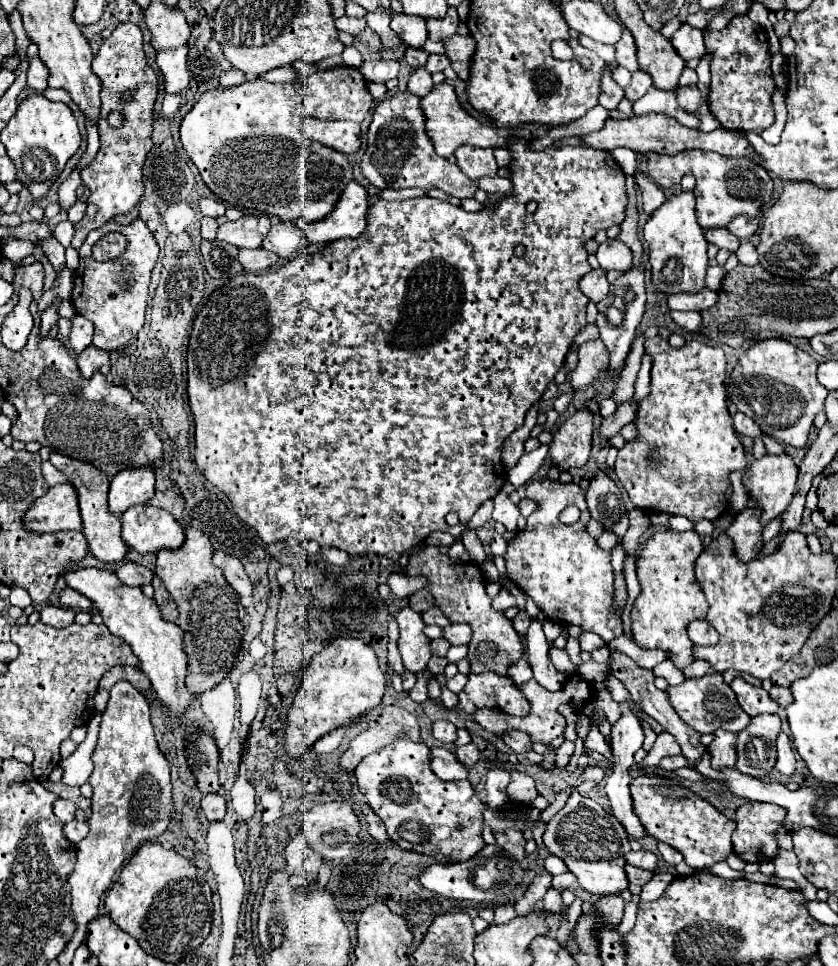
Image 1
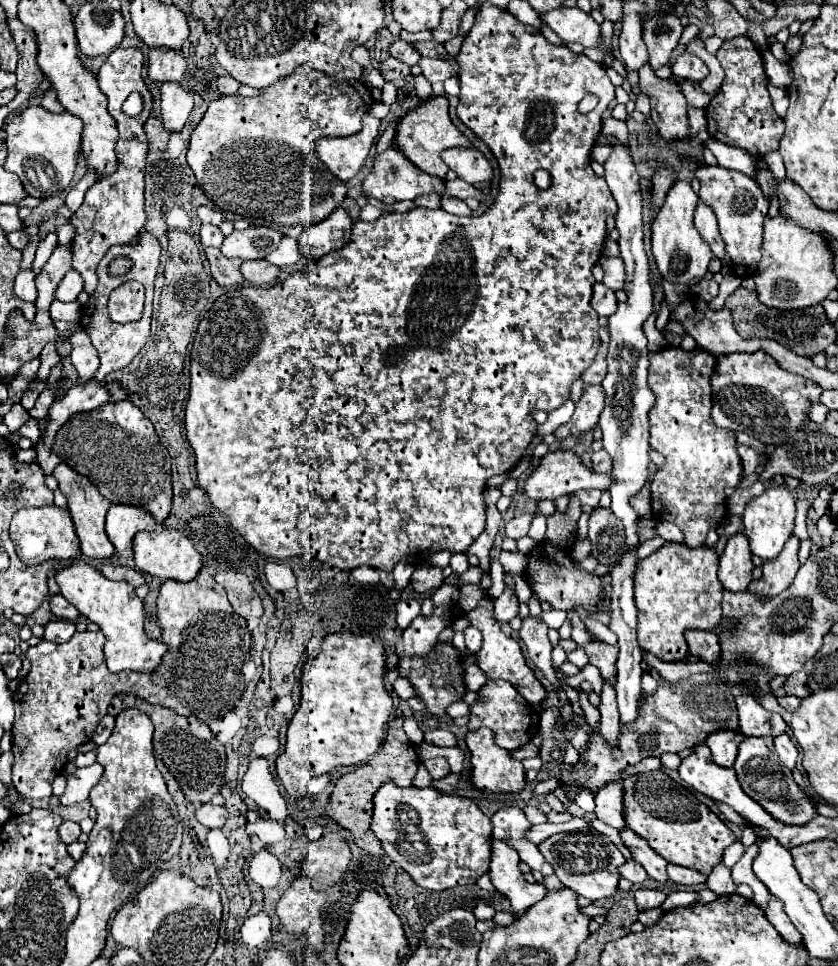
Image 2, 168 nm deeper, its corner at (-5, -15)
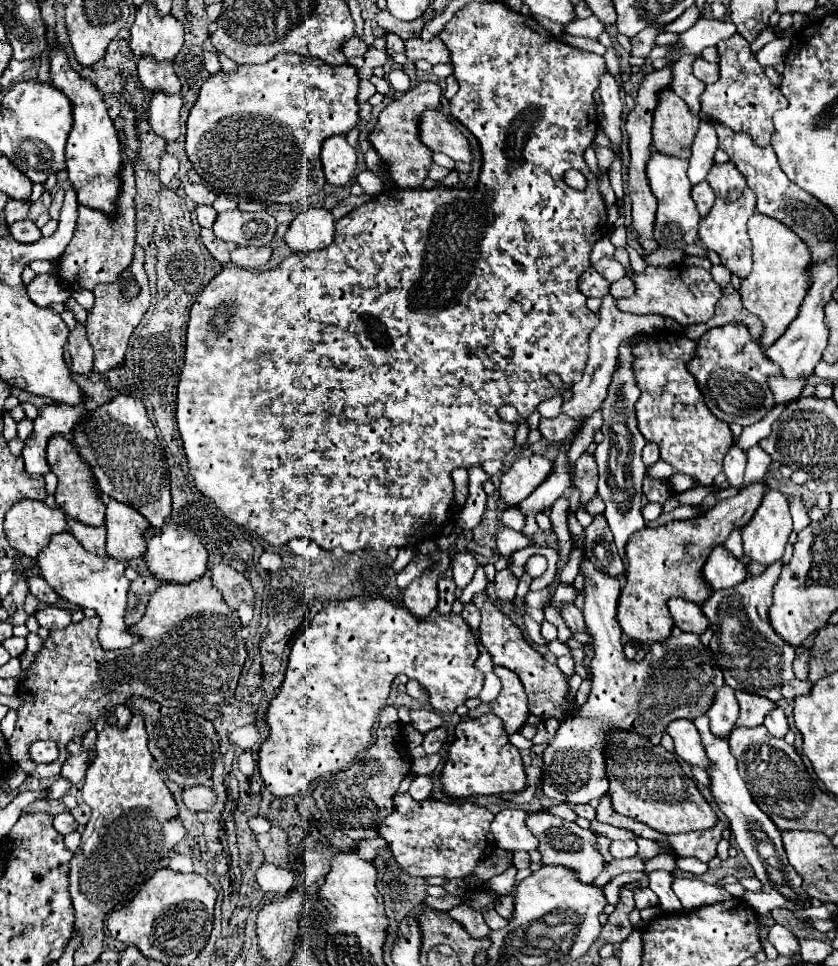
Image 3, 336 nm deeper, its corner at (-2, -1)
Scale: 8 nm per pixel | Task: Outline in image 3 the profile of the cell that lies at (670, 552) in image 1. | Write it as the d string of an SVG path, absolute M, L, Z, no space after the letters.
M751 483L743 487L735 497L723 499L721 505L715 505L707 513L701 513L695 519L687 521L673 521L661 525L657 529L641 529L629 539L627 551L627 583L621 589L617 619L623 633L629 639L641 643L657 643L665 641L675 621L669 613L667 601L671 597L681 597L701 605L705 599L711 597L713 589L703 579L703 565L711 553L711 549L723 543L735 527L743 527L749 517L755 513L761 497L765 495L765 483Z

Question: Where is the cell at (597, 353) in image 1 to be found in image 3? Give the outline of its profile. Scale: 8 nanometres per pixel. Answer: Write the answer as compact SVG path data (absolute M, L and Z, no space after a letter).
M557 415L555 419L541 419L539 431L549 441L563 441L567 437L573 437L577 425L581 425L581 421L567 415Z

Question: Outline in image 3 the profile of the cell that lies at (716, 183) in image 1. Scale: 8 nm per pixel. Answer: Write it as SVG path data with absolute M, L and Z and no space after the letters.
M731 161L715 163L707 175L707 183L715 191L715 205L711 213L699 223L699 241L705 249L719 253L721 263L731 273L745 279L751 271L751 239L747 233L747 221L757 211L757 197L747 185L745 175L741 175Z

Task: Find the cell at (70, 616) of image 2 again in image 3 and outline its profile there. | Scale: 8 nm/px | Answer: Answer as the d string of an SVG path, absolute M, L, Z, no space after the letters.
M33 575L29 577L29 591L43 603L47 605L55 605L61 597L47 585L47 581L43 581L39 575Z

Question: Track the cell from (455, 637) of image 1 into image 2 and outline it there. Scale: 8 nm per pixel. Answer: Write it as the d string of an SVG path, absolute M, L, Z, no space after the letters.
M470 625L464 633L466 633L466 647L468 647L472 653L478 653L478 651L480 651L480 645L482 645L482 635L480 635L480 631Z

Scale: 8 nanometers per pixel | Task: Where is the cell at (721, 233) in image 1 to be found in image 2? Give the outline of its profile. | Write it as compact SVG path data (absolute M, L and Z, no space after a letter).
M698 203L698 205L696 205L696 211L694 211L694 225L696 225L698 233L702 235L702 239L710 245L712 253L714 253L718 259L726 257L724 241L722 241L722 237L720 237L720 233L718 233L716 215L714 215L714 211L712 211L708 205L704 205L704 203Z

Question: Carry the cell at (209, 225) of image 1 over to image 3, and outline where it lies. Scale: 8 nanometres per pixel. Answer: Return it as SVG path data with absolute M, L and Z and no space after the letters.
M197 205L195 207L195 215L197 215L197 221L201 227L213 227L215 219L217 219L217 211L211 207L211 205Z

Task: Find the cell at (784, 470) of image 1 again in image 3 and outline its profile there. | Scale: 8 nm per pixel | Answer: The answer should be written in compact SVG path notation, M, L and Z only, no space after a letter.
M769 489L765 493L759 509L751 517L751 521L741 529L743 551L745 551L745 555L749 555L753 561L759 561L761 565L769 565L773 561L779 561L783 557L783 549L787 545L787 539L789 539L791 531L793 531L793 527L791 527L787 495L783 495L777 489Z

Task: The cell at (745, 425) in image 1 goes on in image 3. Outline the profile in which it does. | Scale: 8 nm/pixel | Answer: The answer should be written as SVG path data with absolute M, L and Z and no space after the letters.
M733 445L733 447L729 449L729 453L725 455L725 459L723 459L723 471L725 471L725 475L727 475L727 481L729 481L733 487L737 487L737 489L739 489L741 483L743 483L745 467L747 467L747 453L745 453L741 447Z

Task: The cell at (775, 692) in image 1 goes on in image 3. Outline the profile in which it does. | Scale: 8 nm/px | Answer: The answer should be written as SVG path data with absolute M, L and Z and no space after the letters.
M793 679L793 681L787 681L787 683L783 685L781 693L783 693L785 699L793 699L793 697L799 697L799 695L809 693L811 687L813 687L811 681L799 681L799 679Z

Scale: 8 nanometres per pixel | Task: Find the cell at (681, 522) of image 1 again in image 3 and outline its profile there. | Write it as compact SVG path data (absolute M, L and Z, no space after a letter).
M647 503L643 507L643 519L645 521L655 521L661 513L663 513L663 505L661 503Z

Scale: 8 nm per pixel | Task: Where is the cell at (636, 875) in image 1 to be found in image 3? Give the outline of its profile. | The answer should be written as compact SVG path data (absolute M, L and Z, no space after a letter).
M635 887L633 893L635 893L635 905L639 909L645 909L645 907L651 907L651 905L659 903L657 895L649 887Z

